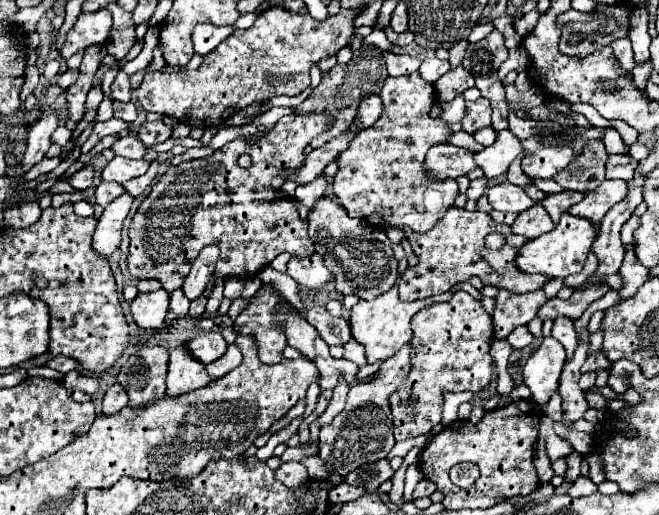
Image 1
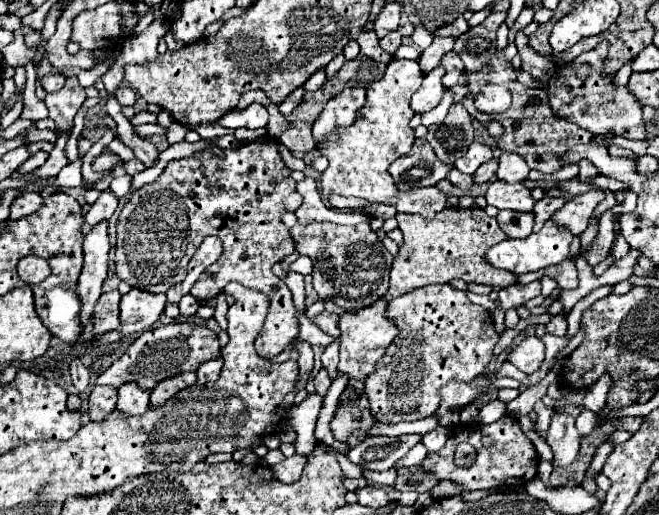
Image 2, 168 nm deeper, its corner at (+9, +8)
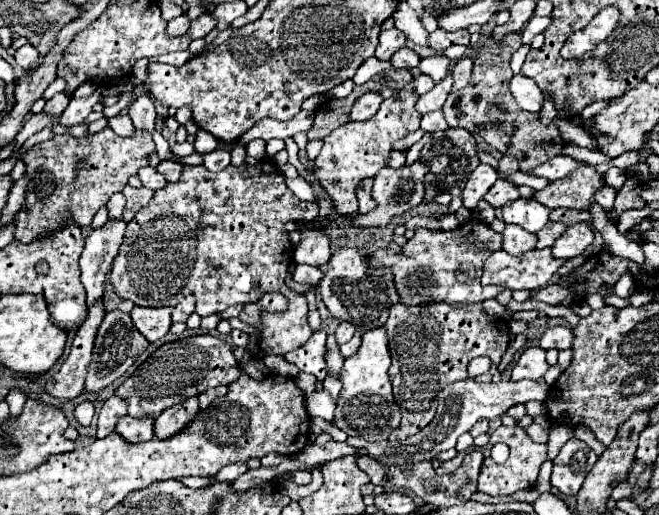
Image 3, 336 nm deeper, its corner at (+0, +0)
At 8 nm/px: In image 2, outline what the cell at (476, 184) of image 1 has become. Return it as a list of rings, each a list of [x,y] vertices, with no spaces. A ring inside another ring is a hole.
[[[497,159],[481,165],[481,167],[473,173],[473,181],[475,181],[475,183],[487,183],[487,181],[493,179],[495,171],[497,171]]]

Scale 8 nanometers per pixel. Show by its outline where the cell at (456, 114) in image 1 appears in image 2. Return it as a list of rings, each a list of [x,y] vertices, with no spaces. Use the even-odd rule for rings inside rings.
[[[439,65],[433,71],[425,73],[423,77],[423,85],[417,89],[417,93],[411,97],[411,105],[415,113],[425,113],[435,109],[445,93],[445,87],[441,85],[441,77],[443,77],[445,69]]]

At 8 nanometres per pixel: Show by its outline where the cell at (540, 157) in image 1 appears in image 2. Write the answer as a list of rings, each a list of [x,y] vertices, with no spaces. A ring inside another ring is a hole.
[[[507,151],[501,153],[497,179],[509,181],[509,183],[519,183],[519,181],[525,181],[527,175],[529,175],[529,169],[527,169],[527,163],[521,155],[507,153]]]

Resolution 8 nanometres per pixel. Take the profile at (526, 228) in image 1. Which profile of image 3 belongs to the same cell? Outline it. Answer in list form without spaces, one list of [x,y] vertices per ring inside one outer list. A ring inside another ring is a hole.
[[[506,225],[502,239],[504,239],[502,249],[508,251],[510,255],[522,255],[522,253],[532,251],[536,247],[536,235],[526,233],[526,231],[518,229],[516,225]]]

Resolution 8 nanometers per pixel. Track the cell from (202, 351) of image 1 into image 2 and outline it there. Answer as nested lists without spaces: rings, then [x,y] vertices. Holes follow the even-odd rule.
[[[187,321],[159,325],[155,329],[145,331],[127,349],[127,353],[119,361],[115,361],[105,373],[101,373],[97,377],[97,385],[119,387],[125,381],[137,381],[141,387],[153,389],[153,385],[157,385],[157,381],[161,381],[165,377],[173,377],[175,373],[183,373],[183,371],[197,371],[203,361],[217,357],[219,351],[221,351],[221,345],[219,345],[217,333],[207,327],[187,323]]]

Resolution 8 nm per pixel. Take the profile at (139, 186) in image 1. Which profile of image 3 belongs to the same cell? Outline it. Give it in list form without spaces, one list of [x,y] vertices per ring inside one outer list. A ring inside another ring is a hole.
[[[122,193],[112,195],[110,201],[106,203],[106,207],[108,207],[108,217],[110,217],[110,219],[120,219],[122,209],[124,209],[124,195],[122,195]]]

